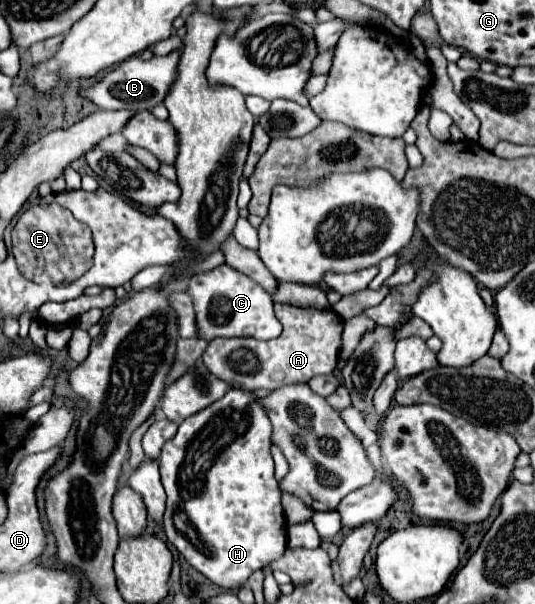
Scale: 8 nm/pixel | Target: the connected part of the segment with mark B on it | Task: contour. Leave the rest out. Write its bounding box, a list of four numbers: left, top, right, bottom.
[80,51,180,109]

